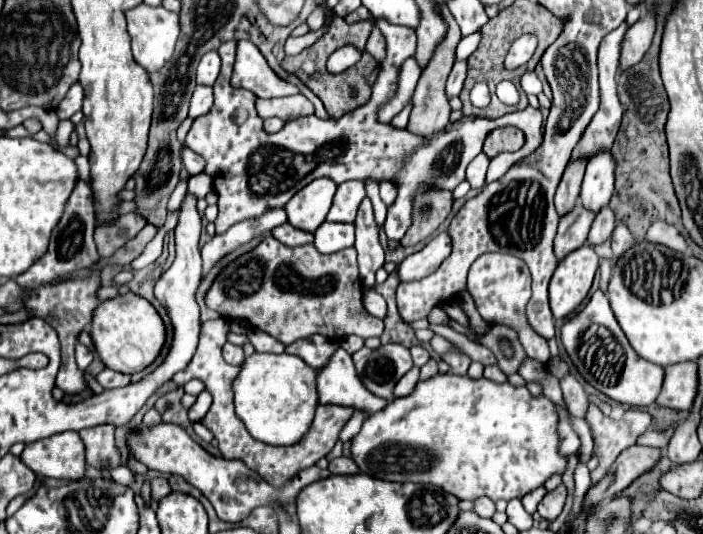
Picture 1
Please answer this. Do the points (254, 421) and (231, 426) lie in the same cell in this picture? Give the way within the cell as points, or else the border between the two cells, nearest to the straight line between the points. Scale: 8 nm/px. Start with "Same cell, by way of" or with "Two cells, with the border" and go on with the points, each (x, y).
Two cells, with the border (240, 369), (239, 376), (237, 376), (233, 384), (235, 411), (255, 441), (260, 441), (265, 445), (290, 447), (291, 445), (299, 444), (308, 432)

